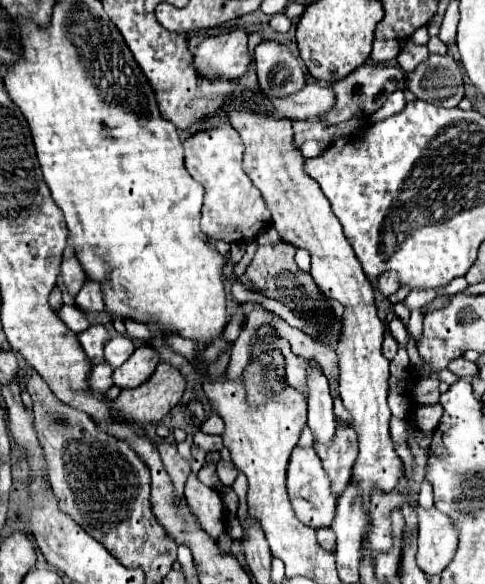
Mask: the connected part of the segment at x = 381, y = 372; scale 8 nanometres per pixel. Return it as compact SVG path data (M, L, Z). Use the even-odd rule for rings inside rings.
M240 93L226 107L232 127L244 141L244 171L252 183L260 189L268 209L272 211L272 225L278 235L312 255L312 279L318 283L322 293L336 299L344 307L340 337L336 353L340 359L340 397L348 413L352 415L350 427L358 431L360 453L352 469L352 477L358 481L364 497L364 507L370 505L370 491L374 487L382 491L396 489L402 477L402 461L396 455L388 431L390 409L386 403L388 395L388 359L382 355L384 323L376 315L374 289L364 275L350 243L342 233L342 225L332 215L330 203L324 197L320 185L310 179L302 165L304 159L292 143L292 123L288 119L276 121L242 107Z

